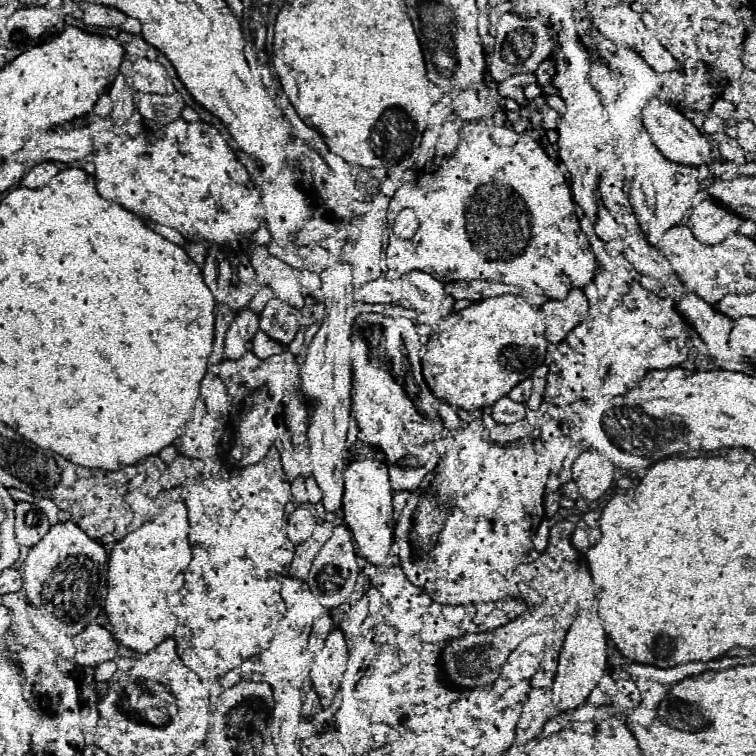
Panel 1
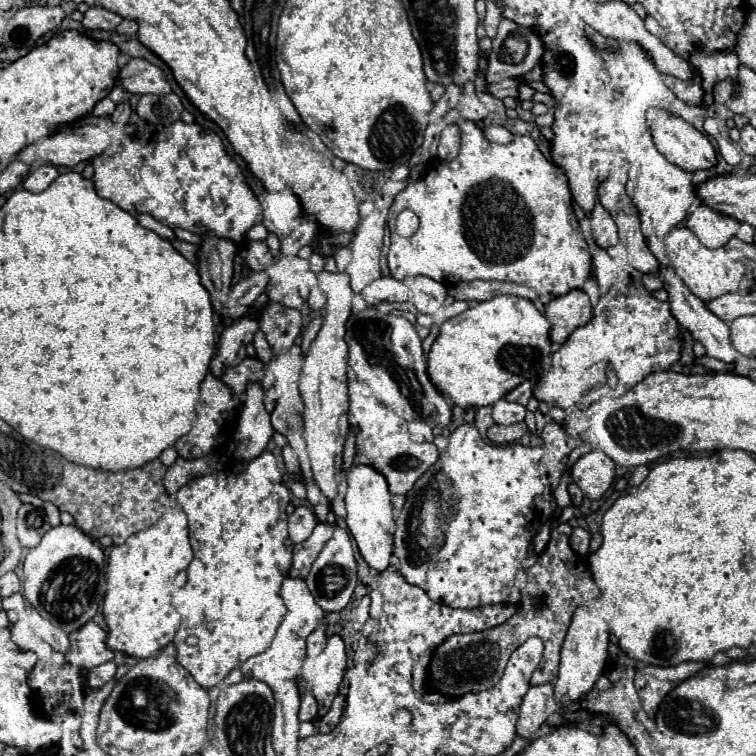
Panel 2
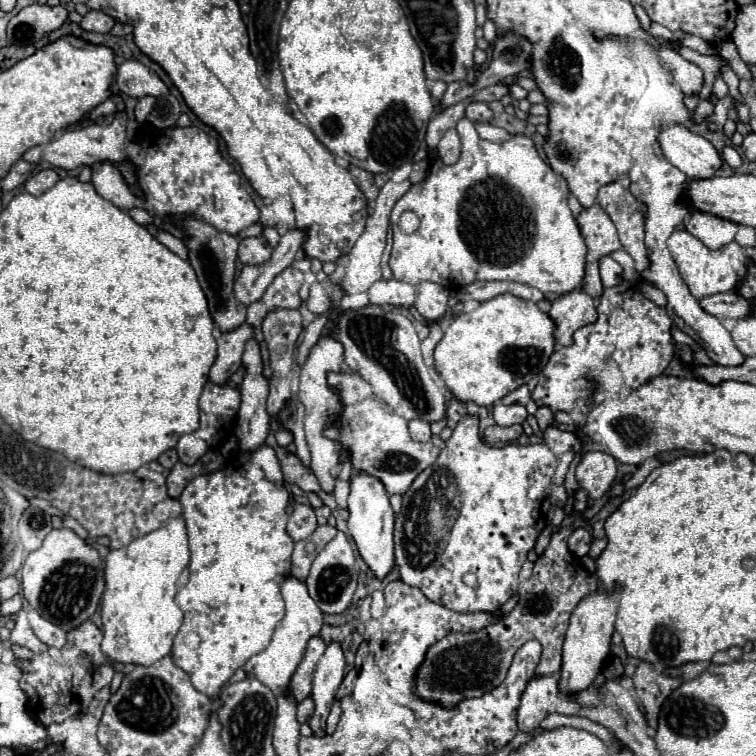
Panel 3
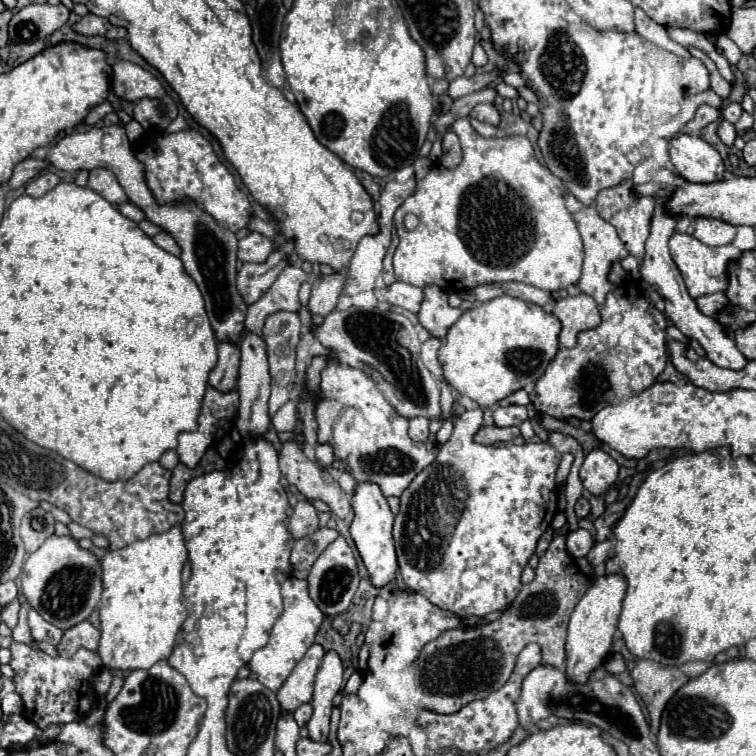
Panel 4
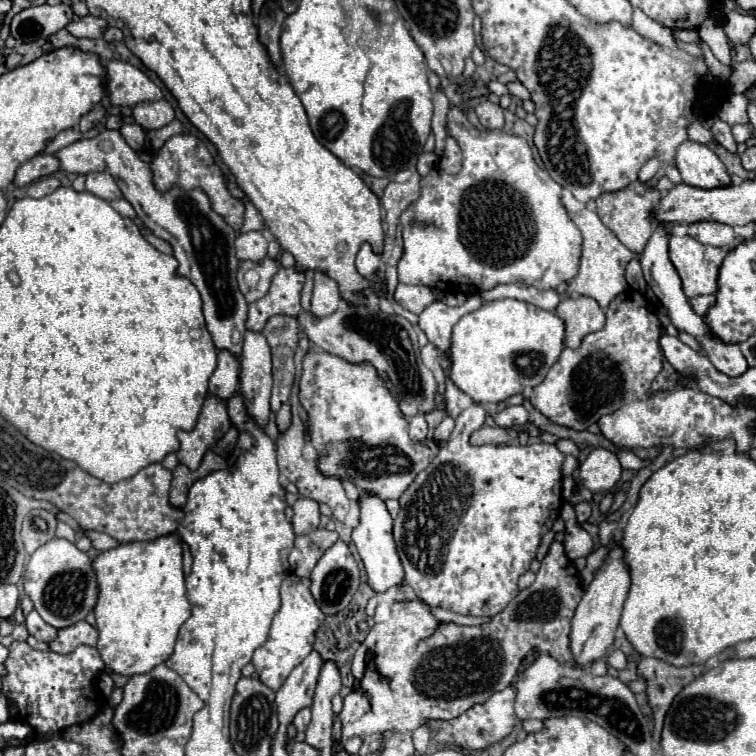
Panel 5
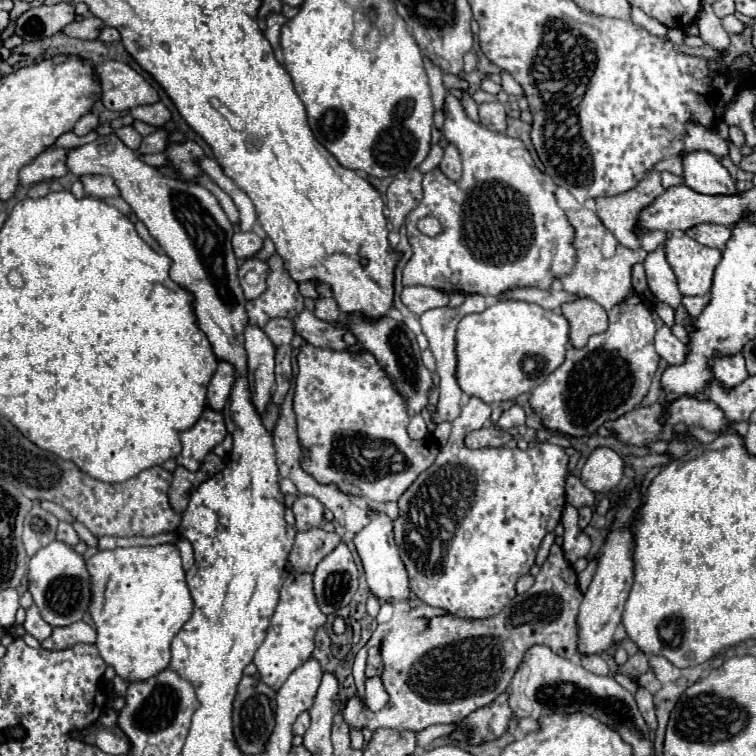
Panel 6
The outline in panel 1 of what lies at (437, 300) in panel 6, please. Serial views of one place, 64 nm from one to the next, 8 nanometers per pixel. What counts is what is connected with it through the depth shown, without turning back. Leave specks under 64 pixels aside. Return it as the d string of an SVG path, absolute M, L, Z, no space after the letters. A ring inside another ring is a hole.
M380 276L354 290L354 298L366 304L396 304L402 300L402 286L396 280Z

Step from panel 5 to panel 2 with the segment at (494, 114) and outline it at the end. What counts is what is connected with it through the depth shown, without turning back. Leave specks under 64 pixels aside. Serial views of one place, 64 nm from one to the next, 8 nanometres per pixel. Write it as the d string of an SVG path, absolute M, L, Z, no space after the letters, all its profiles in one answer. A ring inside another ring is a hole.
M472 81L464 84L464 94L462 94L462 100L460 100L460 112L462 112L464 118L468 118L468 120L472 120L472 122L484 122L484 120L488 118L488 110L486 110L486 106L478 100Z

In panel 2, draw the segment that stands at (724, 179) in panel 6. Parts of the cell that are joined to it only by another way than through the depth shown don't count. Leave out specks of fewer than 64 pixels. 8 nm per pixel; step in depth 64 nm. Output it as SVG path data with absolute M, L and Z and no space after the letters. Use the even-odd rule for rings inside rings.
M650 110L648 120L652 122L652 130L654 130L654 144L658 148L658 152L670 160L672 164L676 164L678 168L686 170L686 172L696 172L696 170L712 170L718 164L718 154L712 146L712 142L700 134L692 124L684 122L682 118L676 116L668 116L664 110Z

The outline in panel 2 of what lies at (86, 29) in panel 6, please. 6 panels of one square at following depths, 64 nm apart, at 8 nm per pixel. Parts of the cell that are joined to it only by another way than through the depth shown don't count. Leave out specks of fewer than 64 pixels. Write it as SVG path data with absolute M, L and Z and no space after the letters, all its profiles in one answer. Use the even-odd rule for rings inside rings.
M92 6L84 14L82 26L86 30L114 30L120 22L122 22L122 18L118 14L114 14L110 10L104 10L104 8L98 8L98 6Z

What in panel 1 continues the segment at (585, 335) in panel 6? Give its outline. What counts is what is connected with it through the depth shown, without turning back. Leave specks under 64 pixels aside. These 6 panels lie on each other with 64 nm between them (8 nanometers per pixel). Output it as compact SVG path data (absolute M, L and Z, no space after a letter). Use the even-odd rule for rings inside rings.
M572 288L572 292L562 300L548 300L540 308L540 314L548 328L546 330L548 340L554 344L562 342L572 328L576 328L588 318L588 312L590 312L590 302L586 294L578 288Z

